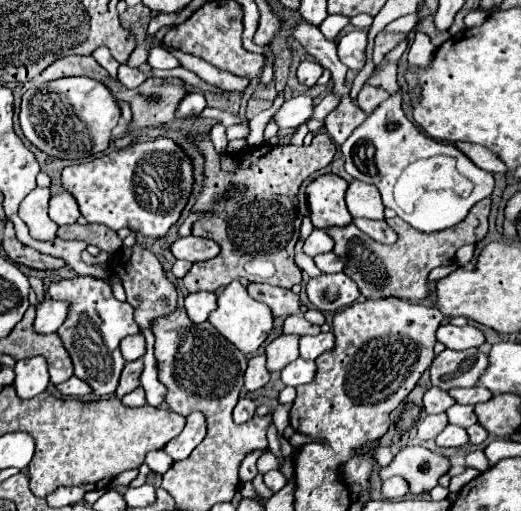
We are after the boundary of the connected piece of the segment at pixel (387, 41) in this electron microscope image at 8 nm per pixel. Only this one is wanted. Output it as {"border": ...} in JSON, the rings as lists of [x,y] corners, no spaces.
{"border":[[[387,32],[377,34],[377,42],[375,42],[375,48],[373,48],[373,62],[375,62],[375,66],[385,58],[387,52],[391,52],[405,38],[407,38],[407,34],[401,34],[401,32],[397,32],[397,34],[387,34]]]}

